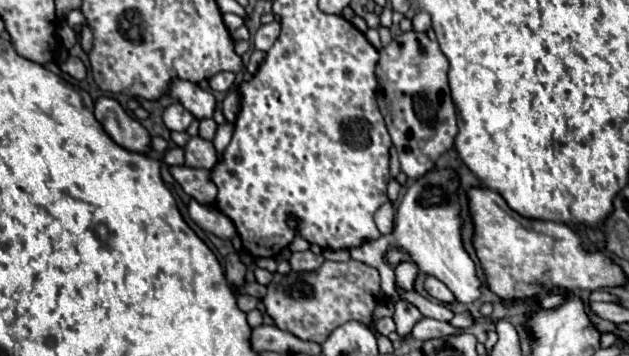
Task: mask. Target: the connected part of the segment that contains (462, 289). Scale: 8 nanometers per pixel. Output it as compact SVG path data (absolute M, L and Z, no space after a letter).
M428 172L426 176L418 178L404 194L396 210L396 228L388 236L365 242L357 248L350 250L353 259L360 260L368 266L376 266L381 278L384 299L394 304L398 299L395 289L394 271L383 261L384 252L388 246L396 244L410 252L414 262L420 266L424 274L436 274L456 296L460 302L474 302L480 298L480 280L476 276L476 268L472 258L466 254L462 240L460 240L460 216L456 204L456 182L452 172Z

